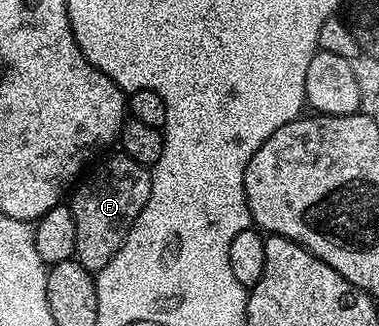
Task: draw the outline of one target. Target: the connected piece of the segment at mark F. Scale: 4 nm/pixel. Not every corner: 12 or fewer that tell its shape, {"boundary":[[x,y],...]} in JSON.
{"boundary":[[115,152],[77,183],[74,258],[97,272],[148,204],[151,171]]}

